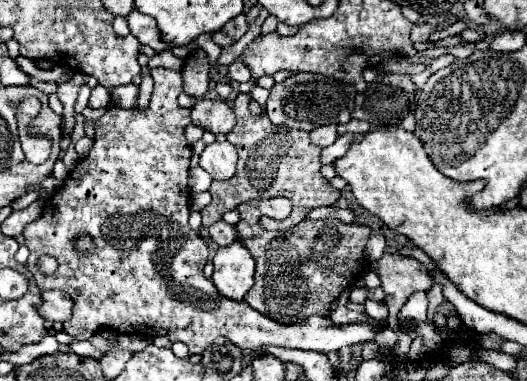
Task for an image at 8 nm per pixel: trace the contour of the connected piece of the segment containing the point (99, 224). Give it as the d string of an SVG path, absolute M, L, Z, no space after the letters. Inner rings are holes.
M154 68L150 74L154 78L154 92L148 110L140 112L110 108L94 124L96 138L90 154L78 162L78 166L68 174L66 182L46 202L42 216L24 228L24 240L30 250L28 272L32 272L36 286L42 292L64 290L74 300L74 314L70 320L64 322L64 332L68 332L76 340L88 340L102 326L116 330L118 334L140 332L152 338L164 334L172 342L184 342L192 354L202 354L220 336L236 344L240 350L256 350L260 346L272 344L324 354L356 342L372 340L374 330L386 322L372 320L338 326L330 318L310 316L298 324L278 324L250 308L246 302L222 298L216 292L214 284L204 278L200 266L204 266L208 260L208 246L204 244L200 234L188 226L188 174L192 148L184 138L184 128L190 124L190 112L186 108L180 108L176 102L178 94L182 92L182 74L168 68ZM80 230L88 230L88 234L94 238L94 258L76 258L72 240ZM42 254L52 254L58 258L58 270L48 278L44 278L44 274L40 274L36 268L36 262Z

